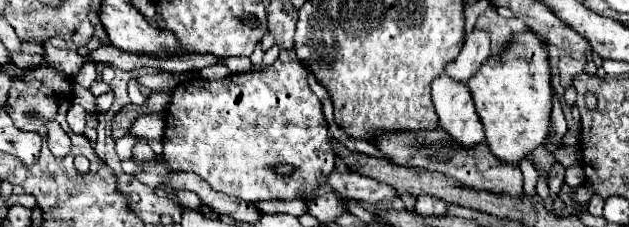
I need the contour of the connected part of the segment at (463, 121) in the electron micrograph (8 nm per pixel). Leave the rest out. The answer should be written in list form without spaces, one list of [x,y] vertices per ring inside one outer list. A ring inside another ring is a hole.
[[[446,75],[434,79],[432,103],[440,129],[444,129],[454,143],[458,143],[462,149],[472,149],[478,143],[484,143],[482,123],[478,121],[466,85],[458,85],[458,81],[450,81]]]

